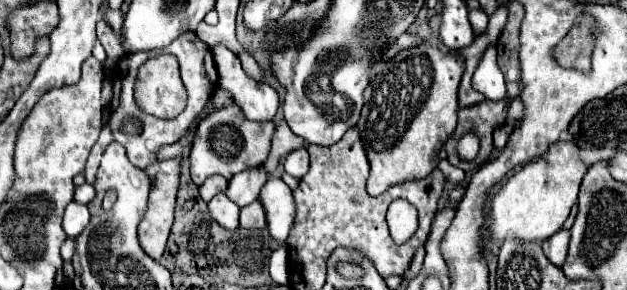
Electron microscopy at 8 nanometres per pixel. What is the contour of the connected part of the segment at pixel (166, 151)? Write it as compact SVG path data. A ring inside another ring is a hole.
M186 137L186 138L180 139L178 142L174 144L165 145L161 147L157 155L158 161L167 160L167 159L171 159L179 156L184 146L187 145L188 143L191 143L192 141L193 141L193 138Z

